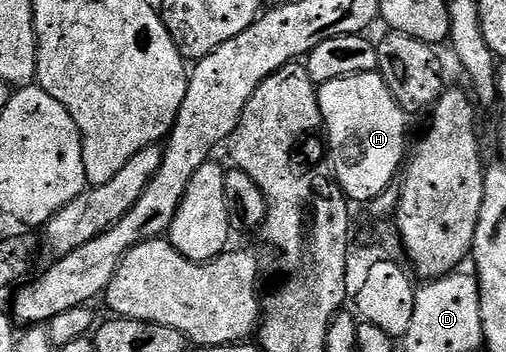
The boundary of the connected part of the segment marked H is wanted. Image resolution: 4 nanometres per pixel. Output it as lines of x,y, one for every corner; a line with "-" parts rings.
376,72
320,83
317,99
323,134
329,137
328,157
341,190
350,203
372,203
374,198
394,185
393,177
402,173
407,158
405,111

